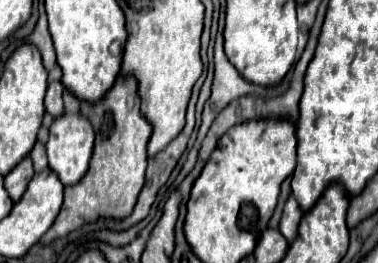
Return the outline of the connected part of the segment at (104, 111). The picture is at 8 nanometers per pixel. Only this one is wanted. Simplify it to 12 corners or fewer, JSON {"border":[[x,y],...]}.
{"border":[[134,76],[80,102],[90,170],[64,188],[42,244],[98,216],[126,218],[144,184],[150,124]]}

